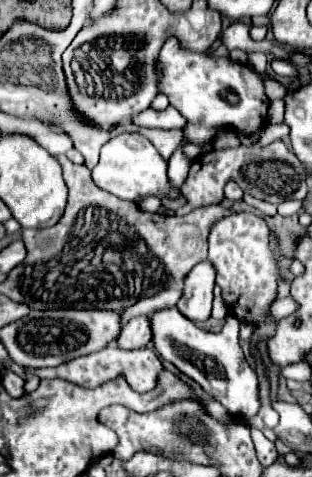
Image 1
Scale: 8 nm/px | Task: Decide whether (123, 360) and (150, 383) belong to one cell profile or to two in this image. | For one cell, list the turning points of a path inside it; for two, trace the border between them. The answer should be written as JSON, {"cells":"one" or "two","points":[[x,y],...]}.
{"cells":"one","points":[[137,371]]}

